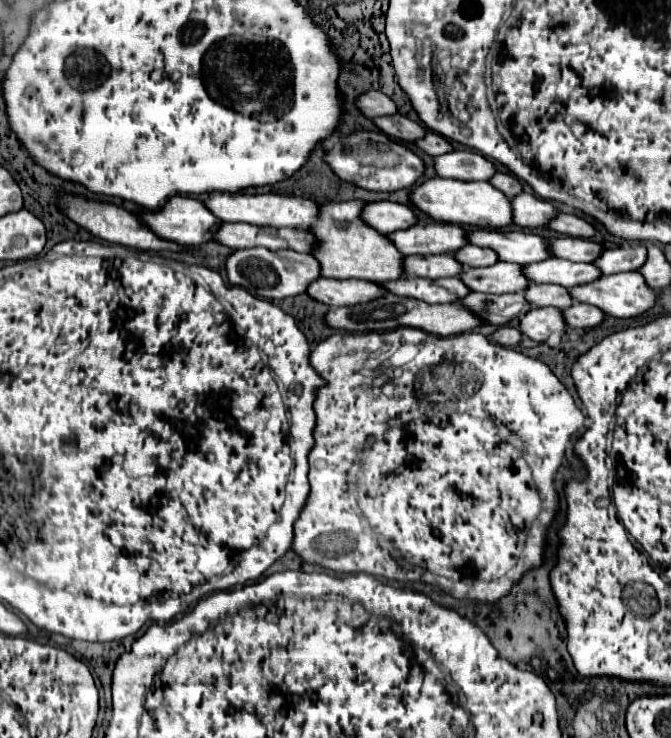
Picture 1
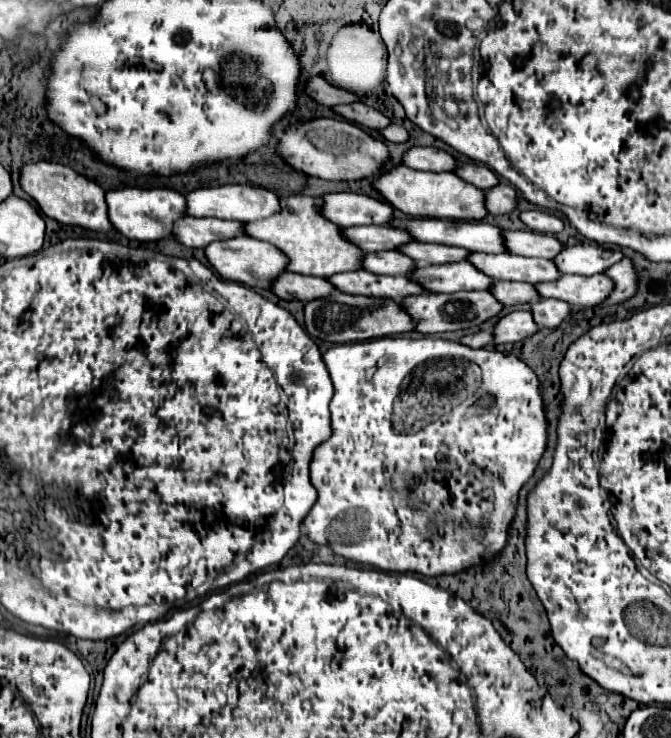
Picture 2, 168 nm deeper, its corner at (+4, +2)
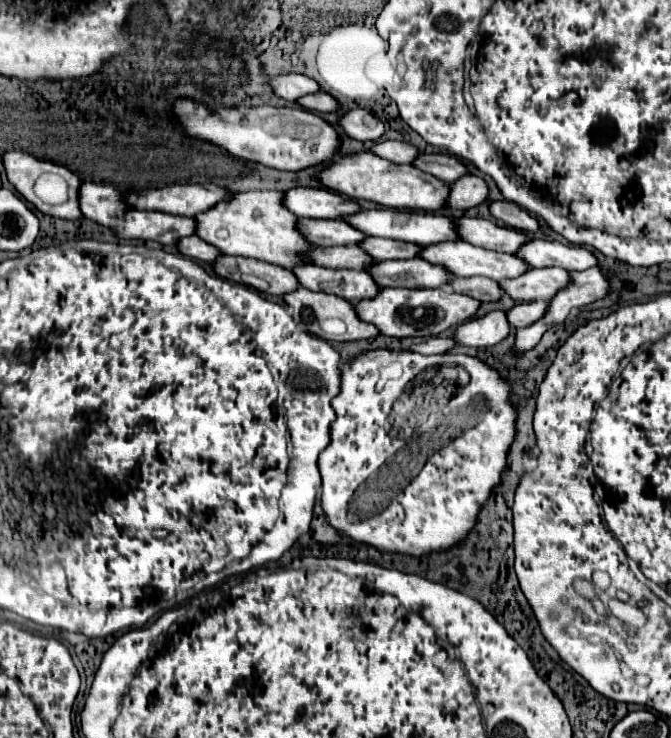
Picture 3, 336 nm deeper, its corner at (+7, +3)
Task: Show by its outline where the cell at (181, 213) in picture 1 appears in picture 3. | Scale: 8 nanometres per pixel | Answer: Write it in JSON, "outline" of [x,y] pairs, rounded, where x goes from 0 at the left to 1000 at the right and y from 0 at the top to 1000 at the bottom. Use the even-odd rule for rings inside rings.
{"outline":[[[122,248],[116,256],[116,275],[128,297],[137,297],[155,308],[170,308],[191,283],[182,275],[182,262],[152,248]]]}

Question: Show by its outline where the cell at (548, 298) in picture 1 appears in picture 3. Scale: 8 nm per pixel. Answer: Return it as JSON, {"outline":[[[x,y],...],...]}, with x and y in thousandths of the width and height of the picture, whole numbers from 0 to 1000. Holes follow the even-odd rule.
{"outline":[[[697,375],[697,378],[674,378],[668,383],[674,394],[683,394],[689,400],[700,400],[703,405],[712,405],[718,411],[724,408],[742,408],[748,402],[748,394],[739,381],[727,375]]]}

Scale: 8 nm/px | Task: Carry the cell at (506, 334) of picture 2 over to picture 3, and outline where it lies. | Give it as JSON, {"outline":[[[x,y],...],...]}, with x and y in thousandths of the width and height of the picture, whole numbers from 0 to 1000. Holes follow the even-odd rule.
{"outline":[[[730,421],[680,443],[674,459],[686,470],[733,470],[760,451],[760,440],[748,421]]]}

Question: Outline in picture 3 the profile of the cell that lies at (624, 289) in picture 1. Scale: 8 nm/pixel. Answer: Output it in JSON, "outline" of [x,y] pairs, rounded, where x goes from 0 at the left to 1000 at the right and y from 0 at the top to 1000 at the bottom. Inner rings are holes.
{"outline":[[[835,362],[787,364],[775,375],[745,381],[745,389],[766,408],[817,408],[846,383],[846,370]]]}

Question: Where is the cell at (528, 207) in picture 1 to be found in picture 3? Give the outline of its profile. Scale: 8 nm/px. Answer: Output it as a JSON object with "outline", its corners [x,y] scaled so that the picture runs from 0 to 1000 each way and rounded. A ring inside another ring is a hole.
{"outline":[[[689,237],[686,243],[674,245],[668,253],[671,264],[665,270],[665,278],[671,283],[703,283],[727,267],[724,248],[709,237]]]}

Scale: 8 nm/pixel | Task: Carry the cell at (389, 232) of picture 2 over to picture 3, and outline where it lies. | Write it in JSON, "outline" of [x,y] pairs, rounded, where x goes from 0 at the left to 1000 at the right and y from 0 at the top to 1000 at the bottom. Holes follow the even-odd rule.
{"outline":[[[444,297],[450,302],[450,318],[462,324],[468,332],[495,335],[495,332],[528,332],[539,327],[545,318],[539,318],[534,310],[522,308],[519,302],[510,302],[507,297]]]}

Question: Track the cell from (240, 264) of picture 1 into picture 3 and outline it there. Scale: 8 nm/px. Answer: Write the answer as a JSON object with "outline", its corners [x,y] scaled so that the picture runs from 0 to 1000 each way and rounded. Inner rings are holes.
{"outline":[[[280,318],[280,324],[265,324],[262,329],[262,337],[265,343],[271,343],[274,348],[283,348],[283,351],[298,351],[298,354],[307,354],[307,356],[316,356],[328,340],[310,329],[304,329],[298,321],[292,318]]]}

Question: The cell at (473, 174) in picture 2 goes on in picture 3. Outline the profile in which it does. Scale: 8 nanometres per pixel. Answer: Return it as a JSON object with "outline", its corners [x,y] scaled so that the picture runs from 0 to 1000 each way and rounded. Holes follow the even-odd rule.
{"outline":[[[626,207],[623,215],[617,215],[617,226],[623,226],[632,234],[641,234],[650,243],[665,245],[665,248],[674,248],[674,243],[683,243],[683,240],[697,234],[694,226],[683,215],[677,215],[671,210],[635,210],[635,207]]]}

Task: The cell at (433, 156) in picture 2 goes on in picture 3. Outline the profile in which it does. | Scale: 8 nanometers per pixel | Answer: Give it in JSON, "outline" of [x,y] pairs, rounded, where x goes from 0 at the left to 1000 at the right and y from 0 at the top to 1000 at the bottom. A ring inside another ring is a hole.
{"outline":[[[569,191],[569,194],[554,196],[551,205],[584,221],[614,221],[623,213],[623,202],[611,199],[611,194],[599,194],[599,191]]]}

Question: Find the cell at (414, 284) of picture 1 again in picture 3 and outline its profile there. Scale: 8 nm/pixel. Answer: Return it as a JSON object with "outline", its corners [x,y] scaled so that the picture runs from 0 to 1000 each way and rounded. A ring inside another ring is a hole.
{"outline":[[[474,359],[438,362],[435,367],[444,383],[462,394],[483,394],[492,400],[507,400],[510,405],[531,411],[563,397],[563,386],[545,367],[528,364],[486,364]]]}

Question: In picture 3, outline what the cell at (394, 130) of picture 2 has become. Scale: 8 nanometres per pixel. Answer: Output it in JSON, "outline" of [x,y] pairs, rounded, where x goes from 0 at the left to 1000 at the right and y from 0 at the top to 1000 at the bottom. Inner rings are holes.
{"outline":[[[525,148],[504,161],[513,180],[531,191],[560,191],[572,180],[572,167],[545,148]]]}

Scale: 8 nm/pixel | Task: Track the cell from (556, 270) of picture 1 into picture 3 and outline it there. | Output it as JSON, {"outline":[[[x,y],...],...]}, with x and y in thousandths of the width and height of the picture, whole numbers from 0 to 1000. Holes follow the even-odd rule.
{"outline":[[[659,327],[659,329],[644,329],[644,332],[632,332],[629,335],[629,351],[635,351],[638,356],[665,362],[665,367],[671,367],[674,375],[703,375],[703,373],[718,373],[718,375],[730,375],[736,381],[751,381],[757,375],[772,375],[778,373],[787,359],[784,354],[757,346],[757,343],[742,343],[742,340],[727,340],[718,335],[706,335],[694,327]]]}

